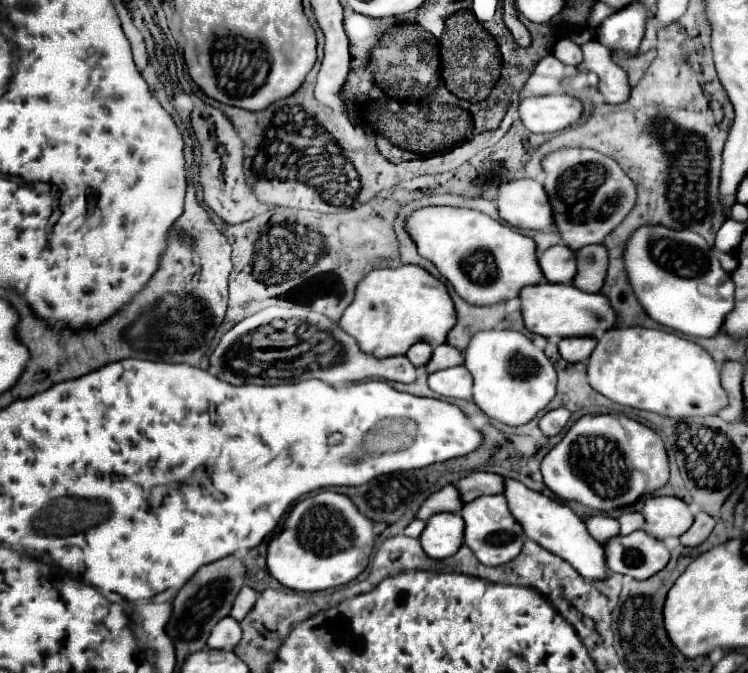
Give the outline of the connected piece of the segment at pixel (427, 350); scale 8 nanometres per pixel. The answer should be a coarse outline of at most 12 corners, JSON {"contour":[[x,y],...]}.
{"contour":[[419,341],[409,347],[407,359],[421,369],[431,359],[433,347]]}

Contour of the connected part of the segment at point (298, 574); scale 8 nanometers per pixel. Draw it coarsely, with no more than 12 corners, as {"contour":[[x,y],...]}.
{"contour":[[347,495],[299,501],[267,545],[293,591],[353,581],[375,543]]}

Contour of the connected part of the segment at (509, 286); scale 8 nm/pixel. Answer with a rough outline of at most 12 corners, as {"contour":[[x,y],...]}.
{"contour":[[419,207],[405,231],[471,305],[543,281],[535,241],[481,211]]}

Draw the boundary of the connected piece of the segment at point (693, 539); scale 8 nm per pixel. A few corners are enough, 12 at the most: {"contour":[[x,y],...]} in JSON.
{"contour":[[697,513],[689,531],[679,539],[687,547],[697,547],[715,527],[711,515]]}

